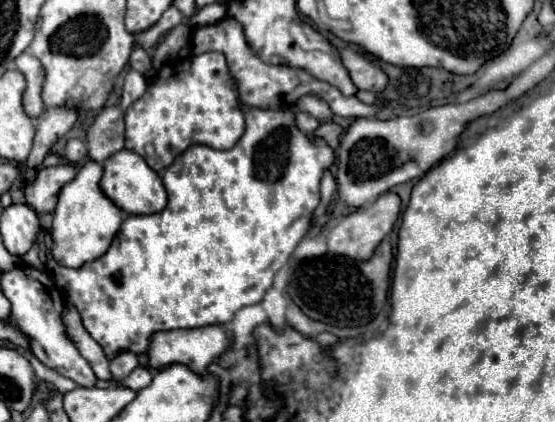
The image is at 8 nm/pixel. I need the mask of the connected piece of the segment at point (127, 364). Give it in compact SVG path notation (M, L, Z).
M121 352L121 354L117 354L111 362L109 362L109 366L111 366L111 374L113 374L113 378L115 380L121 380L121 378L125 378L127 374L131 374L131 370L133 368L137 368L137 356L133 354L133 352Z

